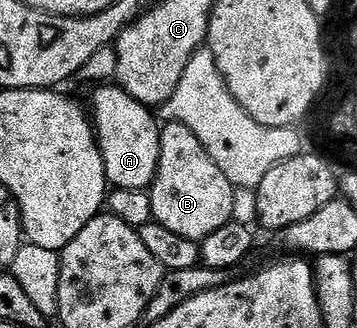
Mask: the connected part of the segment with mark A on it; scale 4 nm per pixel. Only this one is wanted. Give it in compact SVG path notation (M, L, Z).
M109 82L93 92L96 93L92 96L91 111L94 113L96 141L106 166L109 185L126 190L151 189L158 174L161 121L147 104L138 102L115 83Z

